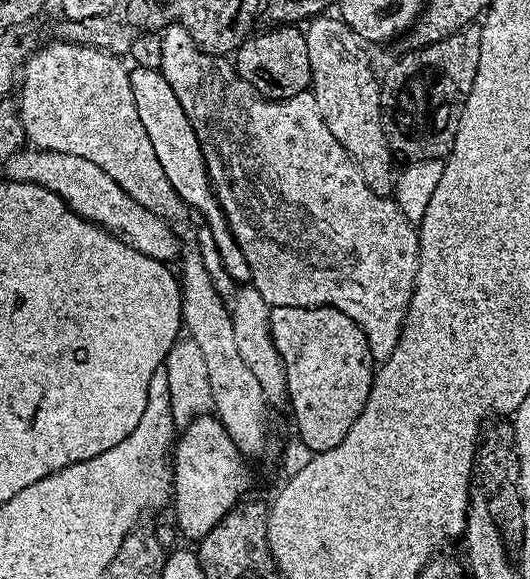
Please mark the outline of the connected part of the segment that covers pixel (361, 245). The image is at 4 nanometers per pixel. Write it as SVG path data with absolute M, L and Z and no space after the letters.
M171 24L167 26L165 30L161 31L161 35L163 38L162 75L164 76L164 80L168 80L168 84L172 84L172 92L176 92L176 100L180 100L180 108L184 108L184 112L188 116L188 120L196 132L196 140L200 140L200 148L202 149L202 155L206 161L206 171L210 177L210 184L213 186L214 194L218 197L218 202L222 205L222 210L226 214L226 223L230 225L230 231L238 245L237 253L239 255L243 254L243 256L246 257L246 266L250 269L249 281L258 289L260 296L264 296L264 300L272 308L275 306L331 306L334 310L344 312L344 316L348 316L364 332L364 336L370 345L371 359L378 364L386 362L388 356L392 352L392 348L396 348L396 344L398 343L398 337L402 331L402 323L406 321L406 309L410 303L410 296L414 291L414 276L416 274L416 268L418 267L418 231L416 226L405 218L404 212L401 211L398 203L395 202L393 197L382 198L376 192L372 192L372 188L368 188L368 184L364 184L364 176L360 176L360 172L356 168L356 164L352 164L348 152L344 152L344 148L338 143L336 136L332 136L332 132L328 132L328 124L324 124L324 120L316 108L316 100L314 99L313 93L307 92L304 94L297 94L291 98L283 98L281 100L263 98L258 91L252 88L252 84L245 82L245 80L234 71L234 63L229 57L216 54L205 54L200 47L194 44L192 36L188 36L188 32L182 26Z

